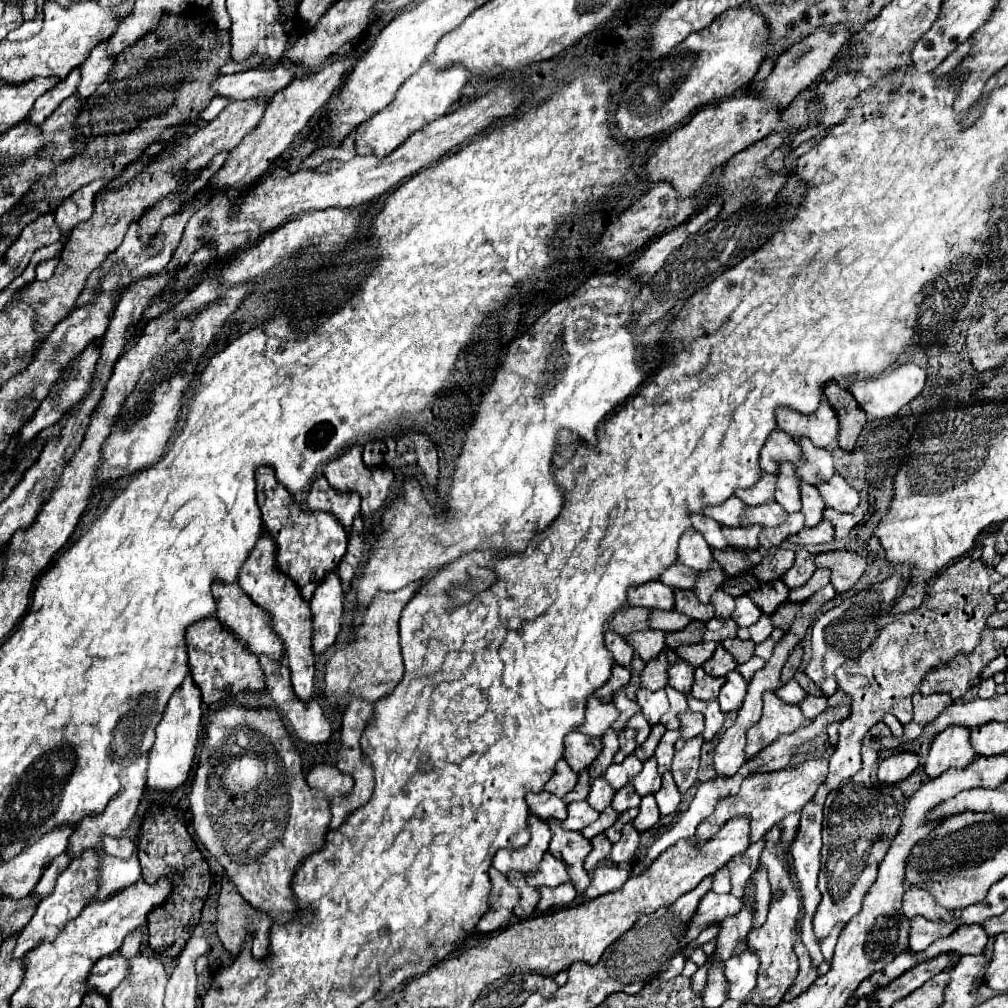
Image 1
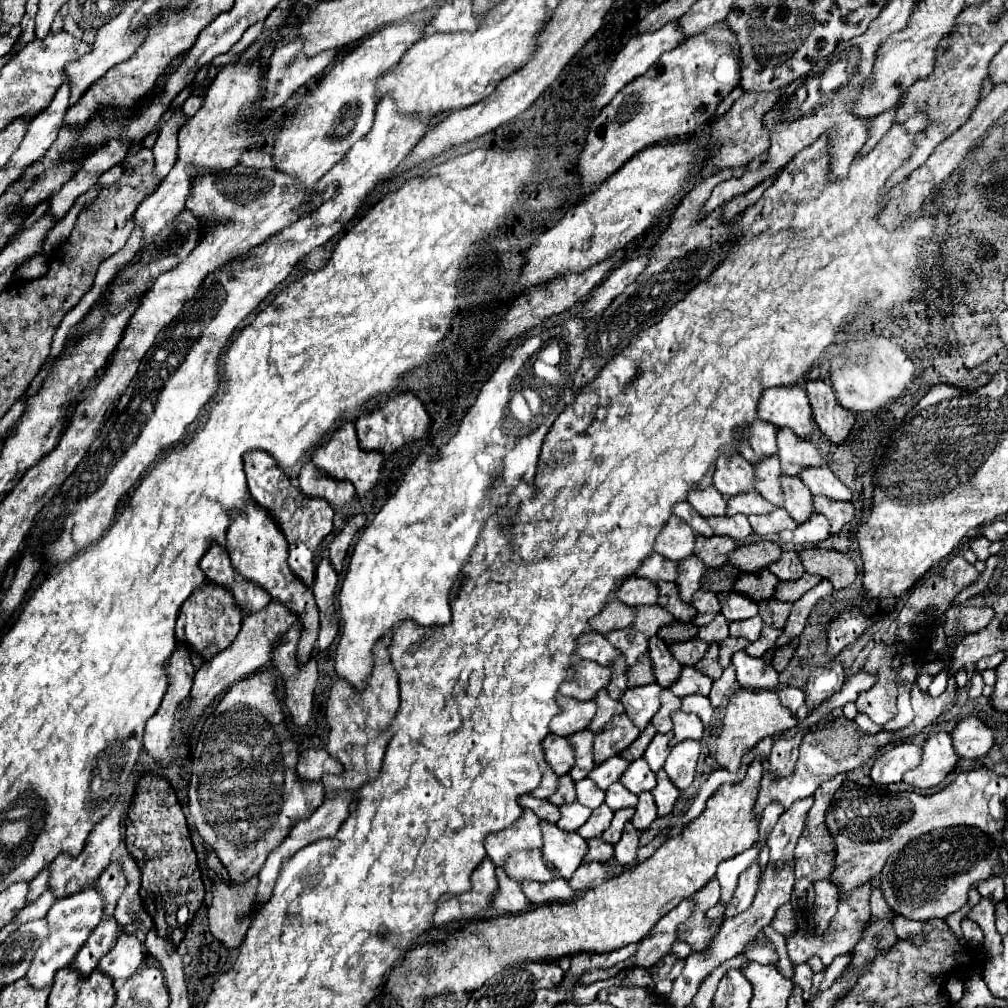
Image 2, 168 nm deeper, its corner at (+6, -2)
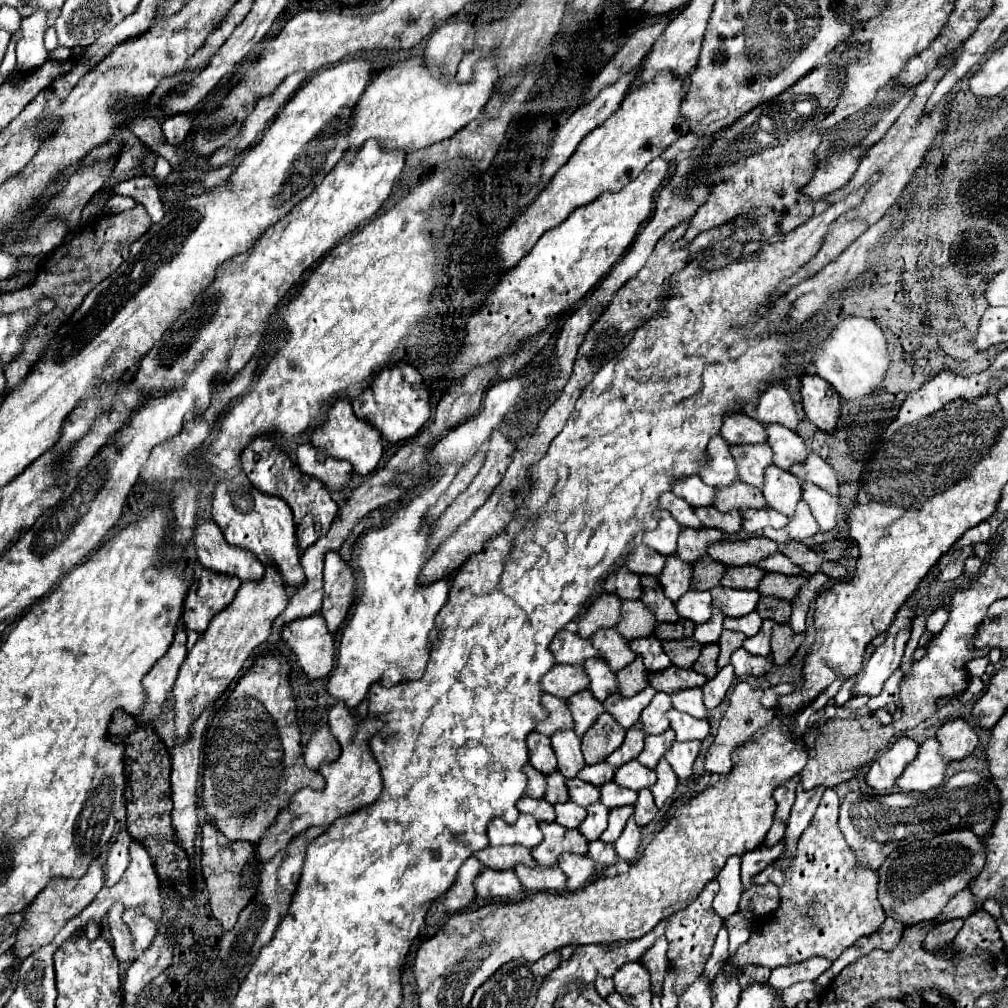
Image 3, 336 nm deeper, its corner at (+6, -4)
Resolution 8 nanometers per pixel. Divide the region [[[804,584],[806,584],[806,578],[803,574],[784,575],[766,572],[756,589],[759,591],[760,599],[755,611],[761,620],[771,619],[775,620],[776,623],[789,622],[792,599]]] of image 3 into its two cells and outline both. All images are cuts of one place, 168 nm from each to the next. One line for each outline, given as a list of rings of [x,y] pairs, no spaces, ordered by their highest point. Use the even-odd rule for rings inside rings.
[[[766,572],[759,581],[756,591],[760,596],[779,597],[792,602],[799,588],[806,584],[806,578],[800,575],[784,575],[775,572]]]
[[[760,596],[755,607],[761,620],[771,619],[776,623],[789,622],[792,612],[792,602],[783,600],[779,597]]]

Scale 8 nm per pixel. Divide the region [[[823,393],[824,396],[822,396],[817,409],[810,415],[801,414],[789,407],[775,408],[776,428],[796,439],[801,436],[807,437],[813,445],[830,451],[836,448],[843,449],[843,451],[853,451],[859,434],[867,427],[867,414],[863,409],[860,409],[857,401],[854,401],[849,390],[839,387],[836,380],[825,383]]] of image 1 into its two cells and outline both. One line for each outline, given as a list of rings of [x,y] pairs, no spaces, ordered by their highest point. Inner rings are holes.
[[[836,380],[825,383],[823,393],[836,413],[838,448],[853,451],[859,434],[867,427],[867,414],[860,409],[857,401],[854,401],[849,390],[839,387]]]
[[[822,396],[817,409],[810,415],[804,415],[790,409],[779,407],[774,410],[776,428],[788,436],[807,437],[813,445],[830,451],[838,448],[838,422],[835,411],[827,399]]]

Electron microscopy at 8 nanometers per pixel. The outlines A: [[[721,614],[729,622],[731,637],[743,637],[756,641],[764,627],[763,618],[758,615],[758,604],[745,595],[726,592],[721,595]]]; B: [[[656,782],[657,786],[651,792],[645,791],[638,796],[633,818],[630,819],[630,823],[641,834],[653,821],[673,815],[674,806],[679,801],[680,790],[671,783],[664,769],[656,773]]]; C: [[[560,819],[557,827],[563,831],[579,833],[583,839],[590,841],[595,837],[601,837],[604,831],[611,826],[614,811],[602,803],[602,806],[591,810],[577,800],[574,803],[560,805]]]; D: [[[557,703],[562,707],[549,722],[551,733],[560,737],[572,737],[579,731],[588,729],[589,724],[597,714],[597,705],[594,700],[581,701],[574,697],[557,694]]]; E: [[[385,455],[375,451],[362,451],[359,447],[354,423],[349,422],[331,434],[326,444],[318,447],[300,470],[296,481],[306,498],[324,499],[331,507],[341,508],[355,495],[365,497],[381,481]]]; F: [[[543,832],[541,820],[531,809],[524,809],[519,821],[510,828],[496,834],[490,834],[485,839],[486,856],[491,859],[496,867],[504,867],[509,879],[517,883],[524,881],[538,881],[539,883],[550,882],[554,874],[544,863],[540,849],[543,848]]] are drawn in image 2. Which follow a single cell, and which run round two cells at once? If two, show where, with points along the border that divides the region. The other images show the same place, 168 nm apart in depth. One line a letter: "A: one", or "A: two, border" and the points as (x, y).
A: two, border (757, 615), (743, 620), (729, 622)
B: two, border (651, 792), (655, 806), (659, 819)
C: two, border (592, 810), (587, 820), (575, 831)
D: one
E: two, border (312, 461), (319, 469), (336, 480), (348, 481), (354, 487), (356, 494)
F: two, border (539, 850), (534, 848), (513, 852), (504, 863), (504, 866)

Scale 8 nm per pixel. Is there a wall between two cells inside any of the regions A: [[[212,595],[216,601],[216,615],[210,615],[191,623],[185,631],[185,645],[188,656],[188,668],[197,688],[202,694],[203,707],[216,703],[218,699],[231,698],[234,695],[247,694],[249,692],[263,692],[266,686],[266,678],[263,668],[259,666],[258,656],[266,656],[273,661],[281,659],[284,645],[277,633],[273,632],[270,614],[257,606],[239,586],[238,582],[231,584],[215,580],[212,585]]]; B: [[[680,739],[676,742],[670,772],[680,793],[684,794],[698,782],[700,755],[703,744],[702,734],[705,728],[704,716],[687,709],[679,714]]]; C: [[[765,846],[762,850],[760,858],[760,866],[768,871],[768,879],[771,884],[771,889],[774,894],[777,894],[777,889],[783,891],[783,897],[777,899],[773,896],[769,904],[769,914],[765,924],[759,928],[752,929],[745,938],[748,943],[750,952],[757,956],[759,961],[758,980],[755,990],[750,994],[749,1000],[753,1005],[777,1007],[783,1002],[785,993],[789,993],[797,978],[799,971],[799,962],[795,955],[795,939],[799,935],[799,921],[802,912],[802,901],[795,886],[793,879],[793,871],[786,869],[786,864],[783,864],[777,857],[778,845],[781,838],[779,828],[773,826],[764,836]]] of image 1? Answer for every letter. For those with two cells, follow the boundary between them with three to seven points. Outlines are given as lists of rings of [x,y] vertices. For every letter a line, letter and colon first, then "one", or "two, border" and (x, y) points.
A: two, border (216, 615), (217, 619), (240, 639), (251, 652), (258, 655)
B: two, border (701, 736), (692, 736), (681, 748), (675, 749)
C: one

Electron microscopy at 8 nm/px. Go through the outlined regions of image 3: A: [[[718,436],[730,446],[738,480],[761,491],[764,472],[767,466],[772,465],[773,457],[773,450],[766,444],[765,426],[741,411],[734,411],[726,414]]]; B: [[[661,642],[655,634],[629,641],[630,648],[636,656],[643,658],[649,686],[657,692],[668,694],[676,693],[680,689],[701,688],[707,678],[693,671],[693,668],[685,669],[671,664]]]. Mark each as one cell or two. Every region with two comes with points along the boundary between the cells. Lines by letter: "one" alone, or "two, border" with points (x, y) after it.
A: two, border (765, 444), (747, 443), (741, 446), (738, 444), (730, 446)
B: two, border (672, 664), (661, 671), (648, 673)

